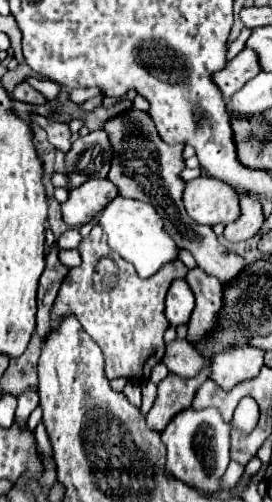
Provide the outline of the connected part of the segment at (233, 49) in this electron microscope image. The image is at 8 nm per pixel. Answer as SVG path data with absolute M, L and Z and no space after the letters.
M242 29L240 37L228 45L228 53L226 53L226 55L228 55L228 57L226 57L228 61L230 61L230 59L234 59L234 57L236 57L236 55L238 55L238 53L244 49L246 39L248 39L248 33L250 33L250 29Z

